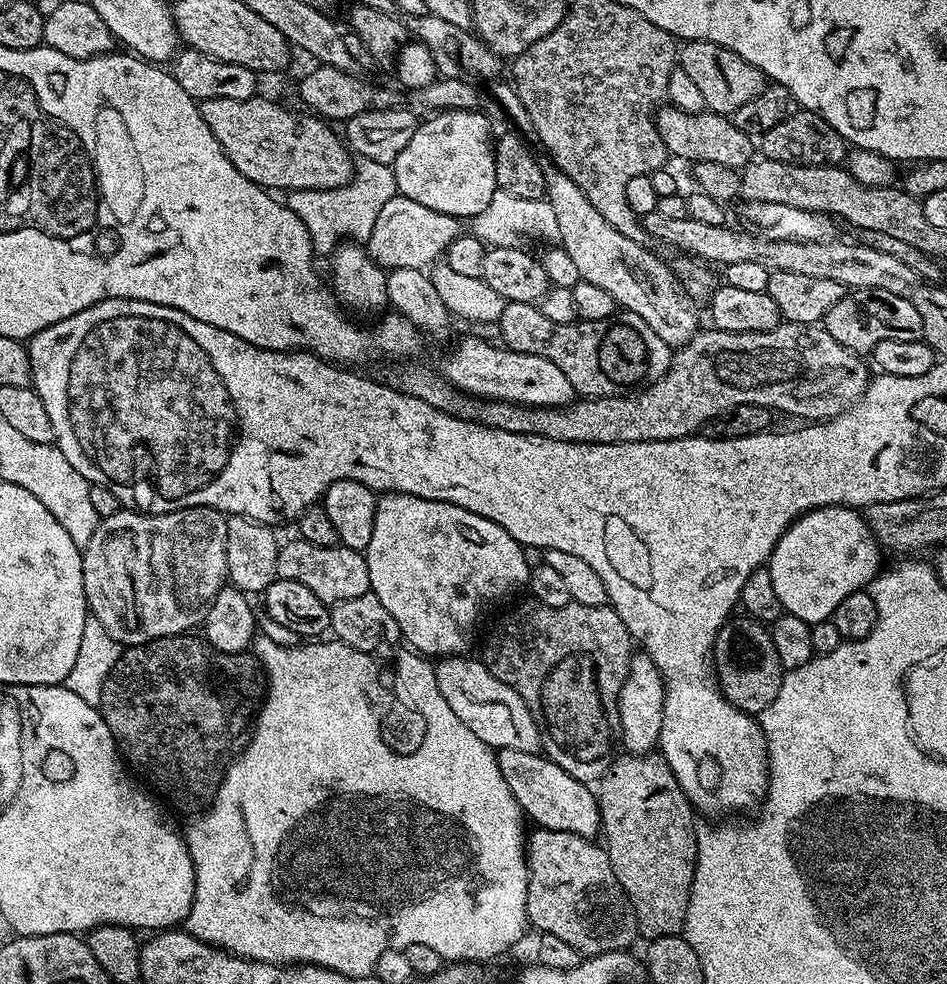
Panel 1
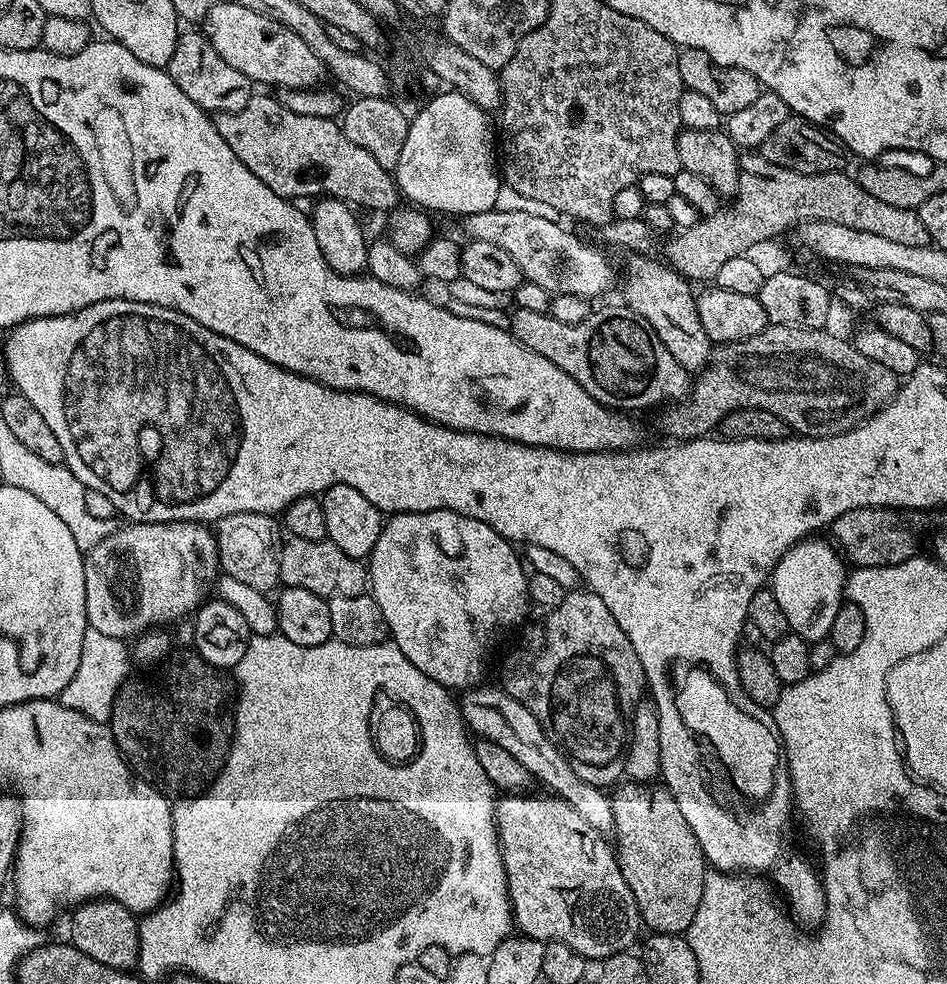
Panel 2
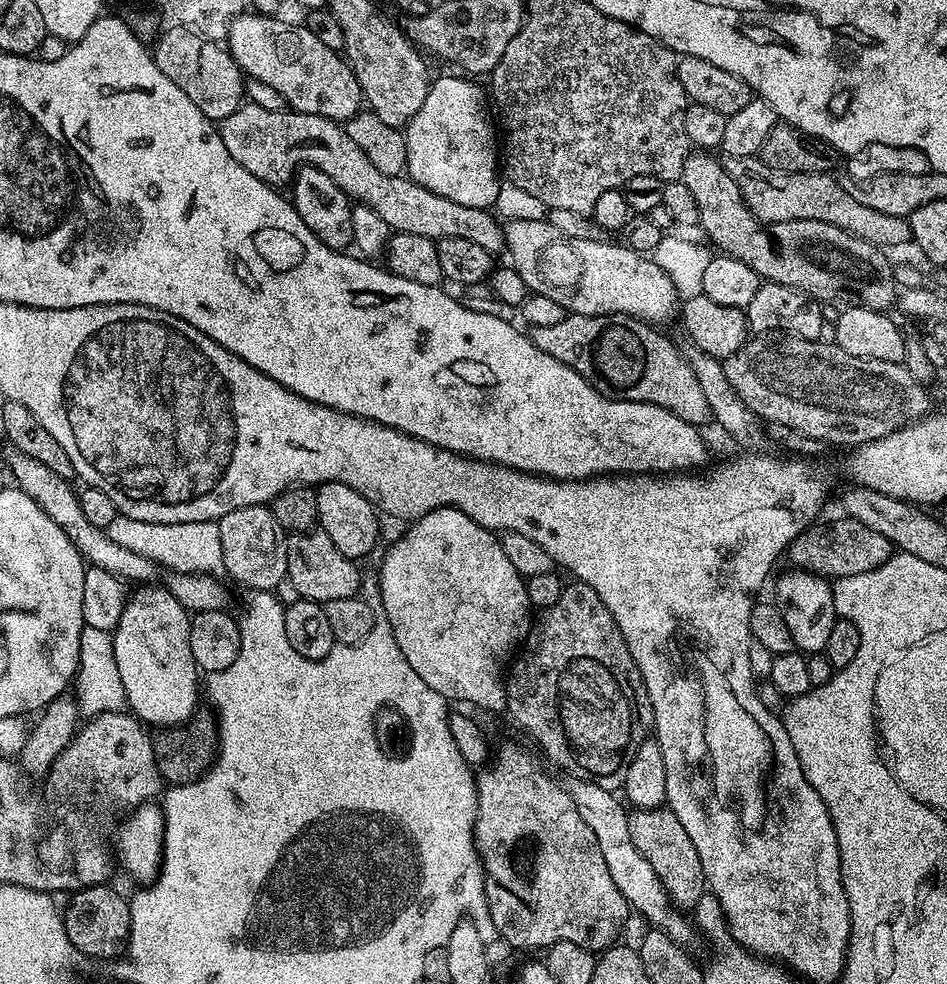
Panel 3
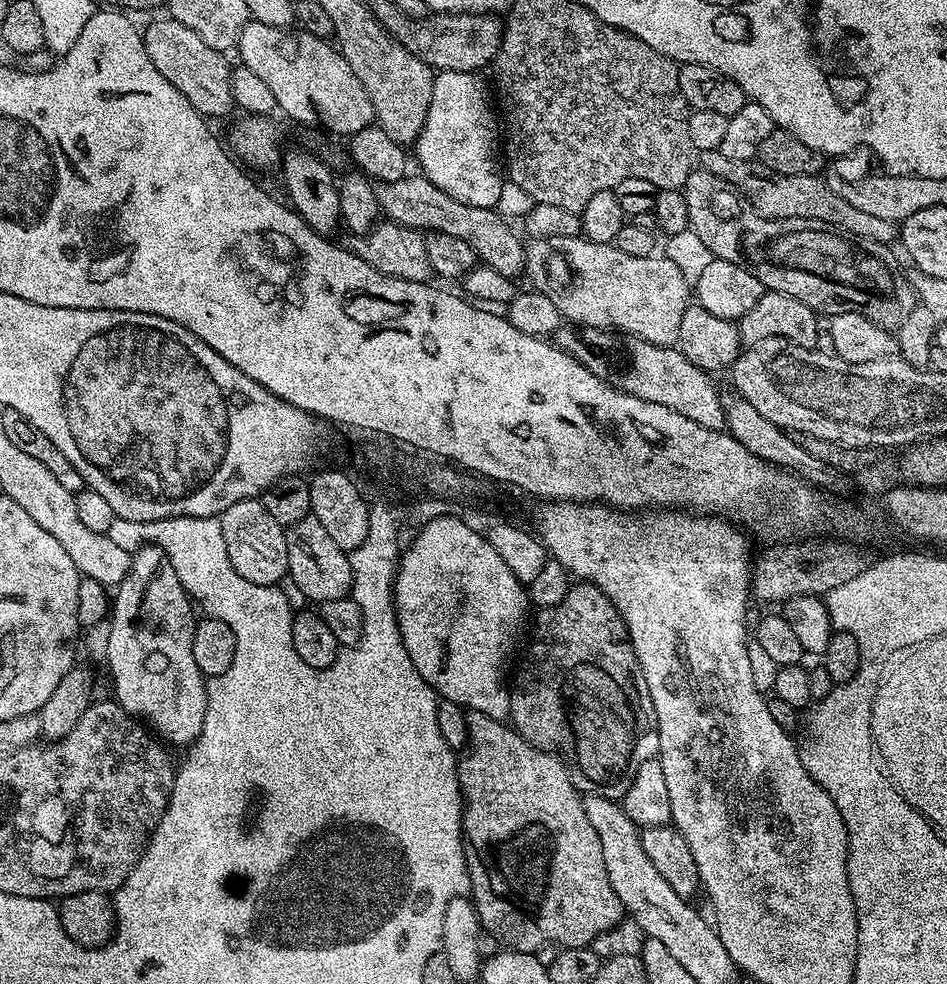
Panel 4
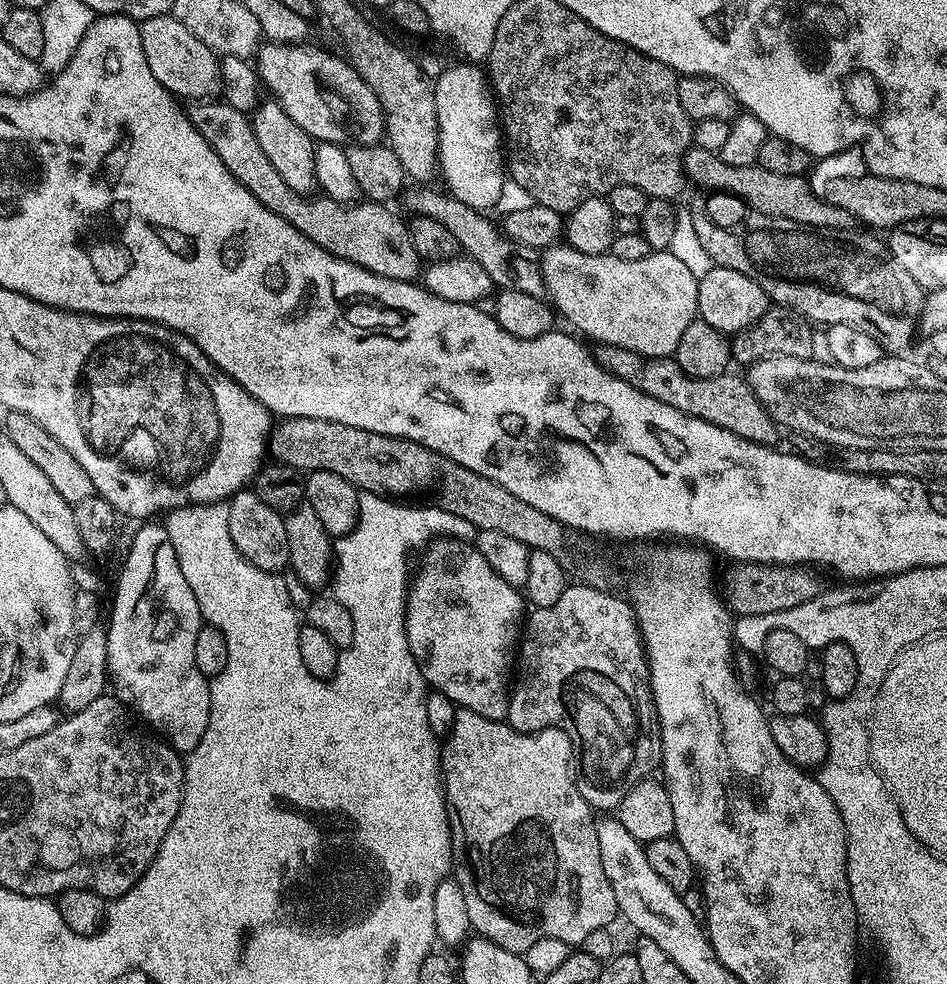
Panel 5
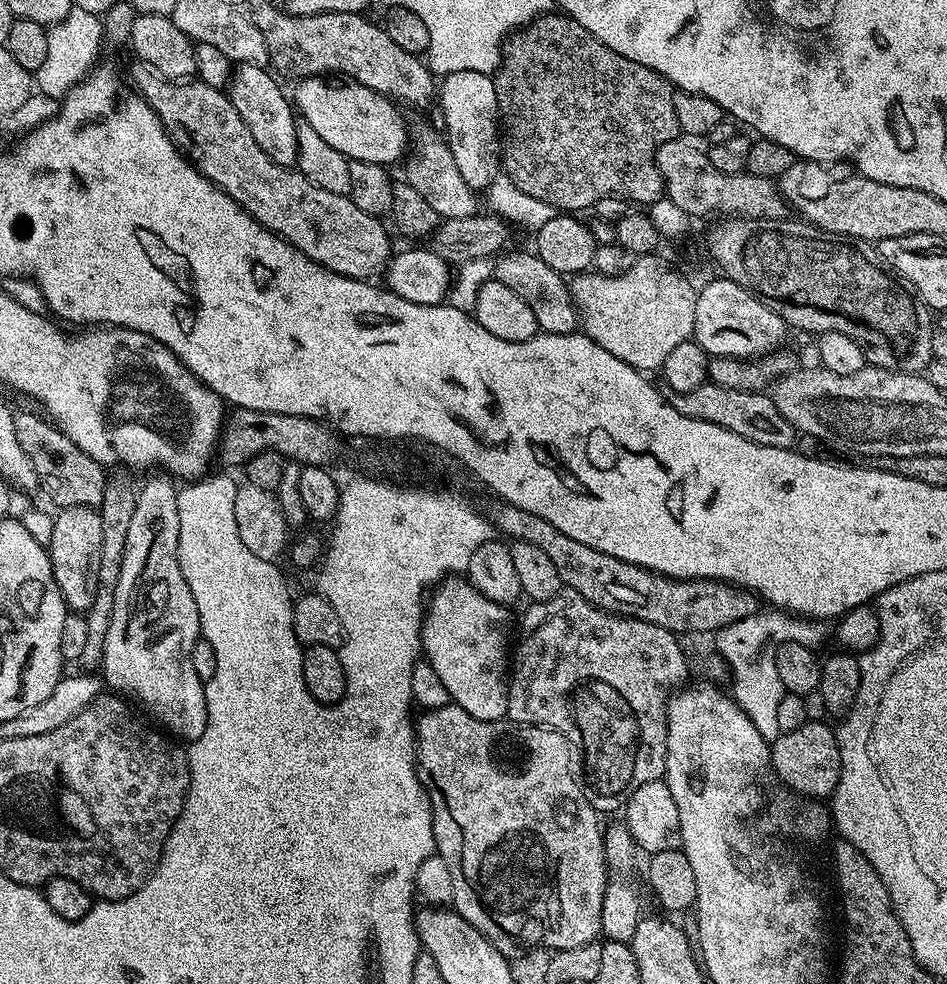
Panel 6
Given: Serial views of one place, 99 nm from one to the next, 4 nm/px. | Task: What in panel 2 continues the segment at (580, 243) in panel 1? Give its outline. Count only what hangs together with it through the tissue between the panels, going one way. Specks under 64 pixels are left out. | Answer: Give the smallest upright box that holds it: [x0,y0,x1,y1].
[623,254,714,374]

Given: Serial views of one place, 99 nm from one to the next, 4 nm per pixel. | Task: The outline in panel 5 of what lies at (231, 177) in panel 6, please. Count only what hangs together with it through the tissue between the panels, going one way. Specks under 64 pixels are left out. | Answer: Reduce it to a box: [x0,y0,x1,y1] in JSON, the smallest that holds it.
[186,98,422,281]

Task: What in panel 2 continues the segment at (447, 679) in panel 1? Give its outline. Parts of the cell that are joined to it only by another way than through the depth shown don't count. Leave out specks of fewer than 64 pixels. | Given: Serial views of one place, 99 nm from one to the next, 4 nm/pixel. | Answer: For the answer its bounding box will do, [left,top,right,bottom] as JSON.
[458,686,616,834]

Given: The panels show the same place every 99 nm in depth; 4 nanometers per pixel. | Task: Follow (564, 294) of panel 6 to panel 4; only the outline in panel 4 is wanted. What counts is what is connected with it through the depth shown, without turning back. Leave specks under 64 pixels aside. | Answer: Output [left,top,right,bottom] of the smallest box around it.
[375,174,525,278]

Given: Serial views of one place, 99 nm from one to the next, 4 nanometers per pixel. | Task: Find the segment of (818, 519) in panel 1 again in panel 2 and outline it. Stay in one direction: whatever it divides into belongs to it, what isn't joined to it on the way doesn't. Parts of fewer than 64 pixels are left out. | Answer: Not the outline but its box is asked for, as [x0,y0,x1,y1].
[770,538,846,642]

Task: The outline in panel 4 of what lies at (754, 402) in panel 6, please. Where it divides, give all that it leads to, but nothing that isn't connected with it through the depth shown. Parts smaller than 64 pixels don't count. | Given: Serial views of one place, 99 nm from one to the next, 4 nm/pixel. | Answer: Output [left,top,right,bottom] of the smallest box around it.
[554,326,726,432]

